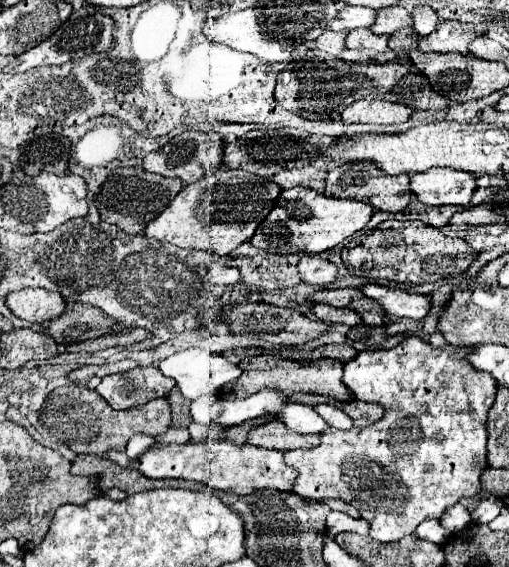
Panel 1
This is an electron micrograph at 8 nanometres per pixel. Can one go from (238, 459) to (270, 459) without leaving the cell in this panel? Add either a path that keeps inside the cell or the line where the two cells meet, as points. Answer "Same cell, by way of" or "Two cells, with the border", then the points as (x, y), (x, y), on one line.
Same cell, by way of (254, 455)

